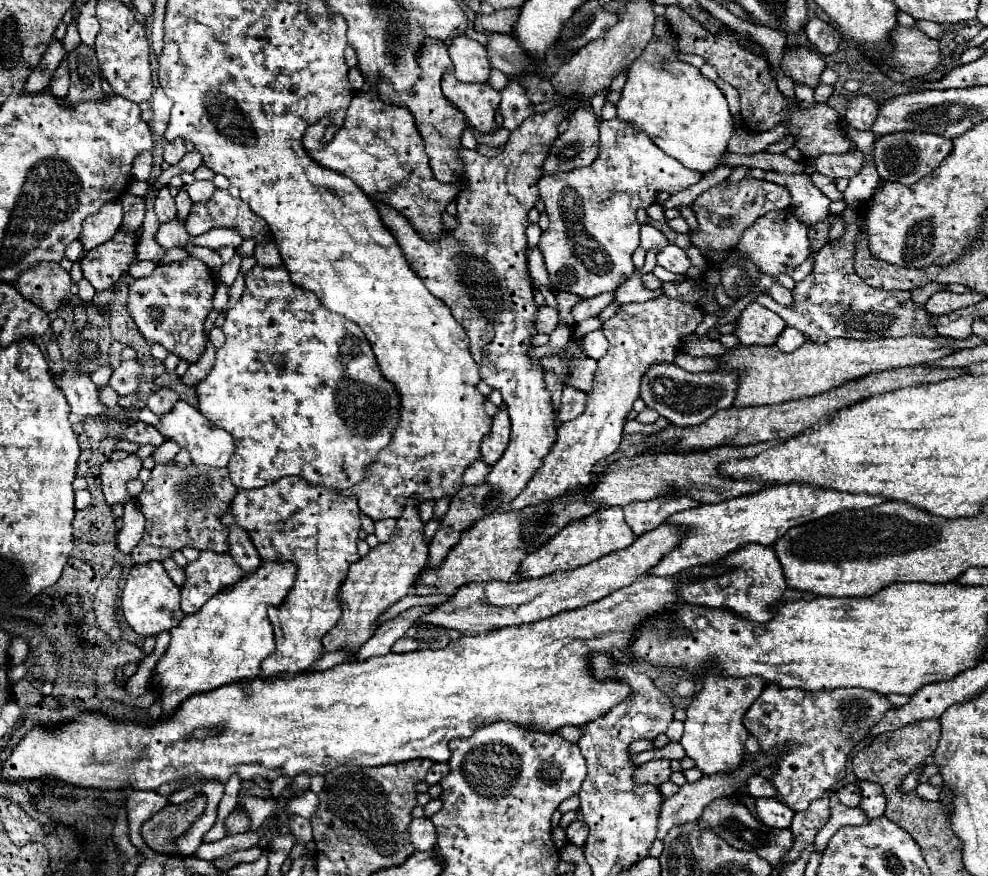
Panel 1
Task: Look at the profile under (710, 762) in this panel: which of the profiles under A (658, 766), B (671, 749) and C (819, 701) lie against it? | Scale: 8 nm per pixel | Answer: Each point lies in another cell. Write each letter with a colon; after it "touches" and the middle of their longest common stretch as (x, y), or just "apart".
A: apart
B: touches (682, 747)
C: touches (747, 710)

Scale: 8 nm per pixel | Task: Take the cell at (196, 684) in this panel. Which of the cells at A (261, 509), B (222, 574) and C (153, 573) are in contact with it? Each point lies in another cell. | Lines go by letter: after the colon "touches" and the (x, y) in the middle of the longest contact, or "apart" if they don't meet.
A: touches (277, 606)
B: touches (214, 595)
C: touches (178, 623)

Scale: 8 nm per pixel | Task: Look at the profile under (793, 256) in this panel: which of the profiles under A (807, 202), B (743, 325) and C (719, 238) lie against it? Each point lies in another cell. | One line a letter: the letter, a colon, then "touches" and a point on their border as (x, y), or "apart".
A: touches (797, 218)
B: apart
C: touches (757, 218)

